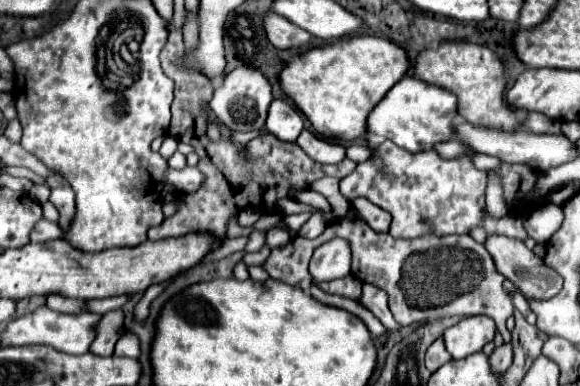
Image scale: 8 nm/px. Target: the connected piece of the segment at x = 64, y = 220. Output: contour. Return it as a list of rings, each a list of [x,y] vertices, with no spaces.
[[[57,187],[57,189],[51,191],[49,201],[59,209],[59,215],[61,215],[59,225],[65,231],[69,227],[69,221],[75,215],[75,195],[73,195],[73,189],[71,187]]]

